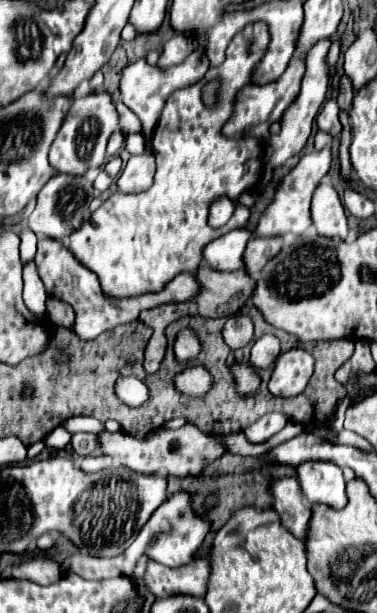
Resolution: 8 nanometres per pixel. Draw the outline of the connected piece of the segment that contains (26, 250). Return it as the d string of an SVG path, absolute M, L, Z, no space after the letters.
M24 231L20 237L22 237L20 259L22 259L22 265L26 265L28 261L34 259L34 251L36 251L36 247L34 247L34 239L36 239L36 235L32 235L30 231Z

